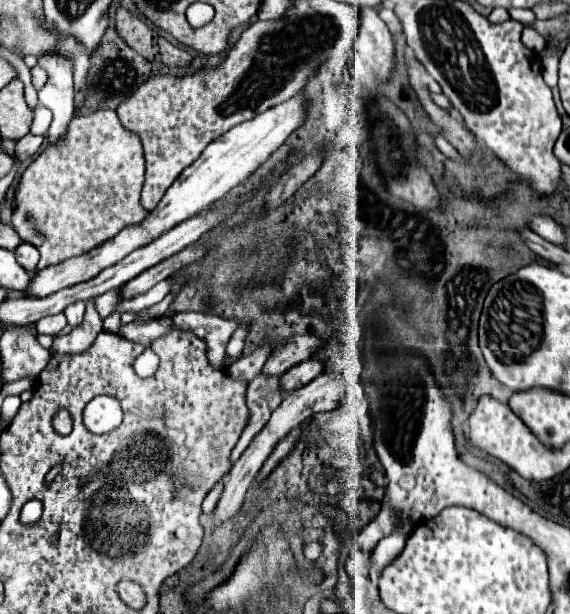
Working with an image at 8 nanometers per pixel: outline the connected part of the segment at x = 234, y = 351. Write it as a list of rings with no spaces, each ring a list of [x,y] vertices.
[[[237,328],[235,334],[231,336],[229,344],[227,344],[227,356],[239,360],[241,358],[241,350],[243,350],[243,340],[245,340],[245,330]]]

